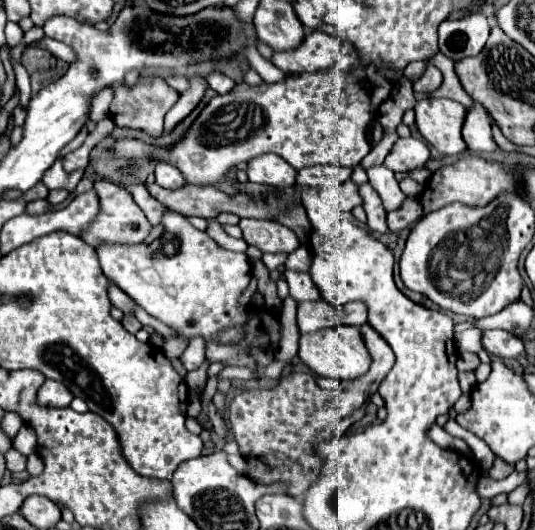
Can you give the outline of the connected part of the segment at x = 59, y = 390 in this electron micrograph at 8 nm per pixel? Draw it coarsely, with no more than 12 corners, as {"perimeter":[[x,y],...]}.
{"perimeter":[[46,379],[38,403],[68,407],[74,395],[58,381]]}

